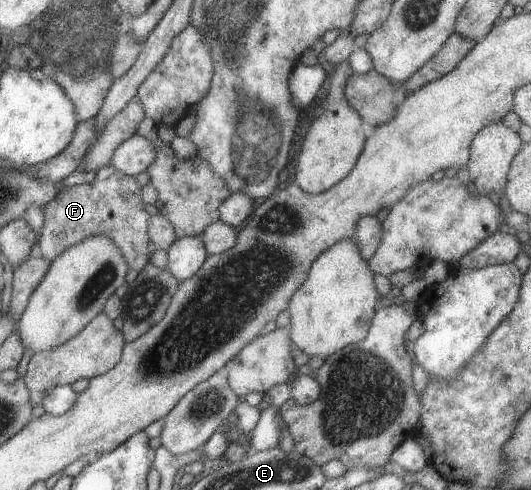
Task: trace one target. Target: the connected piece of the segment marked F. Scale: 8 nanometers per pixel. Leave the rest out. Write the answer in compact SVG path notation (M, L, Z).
M110 165L96 169L90 183L60 189L45 204L43 210L43 223L37 236L41 257L52 262L68 247L88 237L102 235L108 237L119 250L129 268L130 276L140 272L149 262L151 251L147 233L151 216L144 210L140 189L135 176L125 175Z

